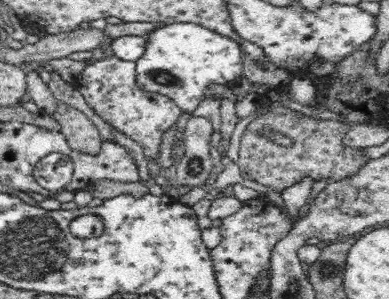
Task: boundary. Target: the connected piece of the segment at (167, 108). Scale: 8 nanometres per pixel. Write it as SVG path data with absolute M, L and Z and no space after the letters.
M115 55L93 60L75 79L74 86L84 96L86 104L103 120L137 141L143 148L147 160L159 156L159 145L164 131L174 123L184 123L187 118L169 96L141 90L140 86L137 86L136 61L121 60Z

